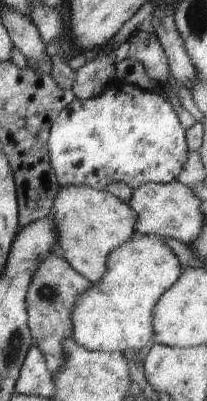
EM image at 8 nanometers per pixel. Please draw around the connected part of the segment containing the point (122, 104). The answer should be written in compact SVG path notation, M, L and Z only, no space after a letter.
M118 80L108 84L104 92L89 99L74 97L54 120L47 149L60 187L90 187L97 191L104 191L111 182L121 182L133 189L149 182L176 181L189 153L185 129L164 96Z

